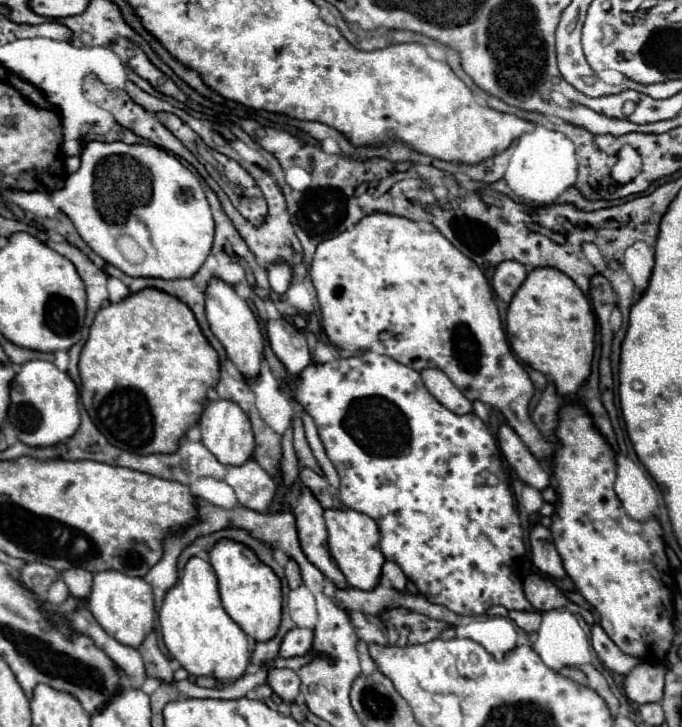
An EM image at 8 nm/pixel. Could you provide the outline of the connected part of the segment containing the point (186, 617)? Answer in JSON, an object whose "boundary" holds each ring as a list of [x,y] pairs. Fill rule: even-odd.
{"boundary":[[[200,558],[188,560],[178,584],[166,594],[158,618],[170,656],[178,660],[190,676],[206,676],[214,678],[216,682],[230,684],[246,672],[250,664],[248,638],[224,612],[218,596],[218,582],[208,562]]]}

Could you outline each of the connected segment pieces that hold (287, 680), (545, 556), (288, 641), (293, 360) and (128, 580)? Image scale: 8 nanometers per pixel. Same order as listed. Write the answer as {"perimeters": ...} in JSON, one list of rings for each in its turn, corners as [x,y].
{"perimeters":[[[[274,668],[268,672],[268,684],[270,688],[288,704],[296,702],[298,700],[298,694],[300,694],[300,680],[298,680],[298,674],[288,670],[288,668]]],[[[536,526],[530,532],[530,548],[532,548],[532,564],[540,574],[544,574],[552,580],[566,578],[566,572],[562,568],[562,560],[554,548],[552,534],[548,528]]],[[[292,628],[284,636],[280,656],[282,658],[306,656],[310,652],[310,644],[312,644],[312,630],[308,630],[308,628]]],[[[270,320],[268,322],[268,340],[278,356],[278,360],[286,366],[288,376],[296,380],[300,372],[312,364],[310,350],[306,344],[304,332],[296,330],[288,320]]],[[[98,572],[94,576],[88,608],[110,636],[130,648],[138,648],[154,628],[154,596],[142,578],[122,576],[122,572]]]]}

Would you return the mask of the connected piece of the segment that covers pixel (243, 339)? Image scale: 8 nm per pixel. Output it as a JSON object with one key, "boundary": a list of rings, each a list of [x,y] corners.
{"boundary":[[[214,278],[206,288],[206,318],[210,322],[214,336],[222,342],[228,358],[234,362],[240,374],[246,380],[256,380],[260,376],[262,352],[264,352],[264,338],[260,334],[260,326],[248,304],[234,292],[234,288],[218,278]]]}

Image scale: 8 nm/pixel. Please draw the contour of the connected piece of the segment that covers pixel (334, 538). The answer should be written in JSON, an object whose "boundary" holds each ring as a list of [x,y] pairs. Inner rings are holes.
{"boundary":[[[330,508],[324,512],[324,520],[326,520],[326,528],[328,528],[330,554],[336,560],[340,572],[346,576],[348,586],[358,588],[358,590],[376,588],[386,558],[382,556],[382,552],[378,548],[380,532],[378,532],[378,526],[374,524],[374,520],[370,520],[368,516],[362,516],[360,512],[348,510],[348,508],[344,508],[344,510]]]}

